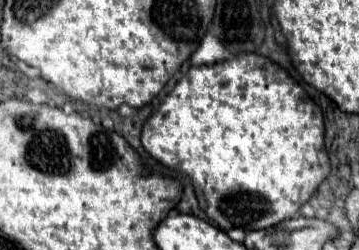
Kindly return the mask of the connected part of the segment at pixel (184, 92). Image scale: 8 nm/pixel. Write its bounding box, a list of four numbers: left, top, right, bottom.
[141,53,331,231]

